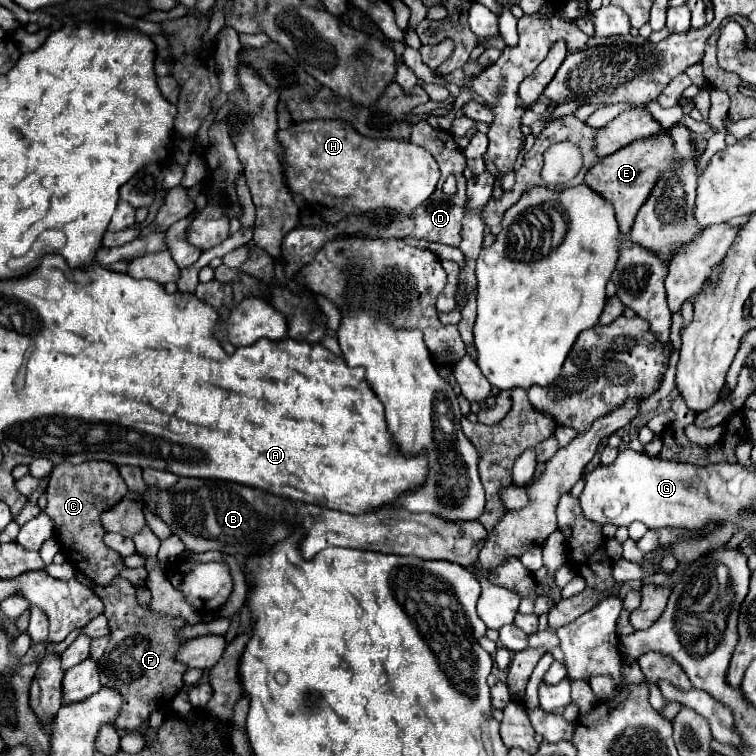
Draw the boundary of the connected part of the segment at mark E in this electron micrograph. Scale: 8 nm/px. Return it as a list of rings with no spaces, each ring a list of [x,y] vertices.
[[[661,130],[655,136],[649,138],[639,138],[631,144],[627,144],[625,148],[601,158],[585,176],[585,184],[589,184],[595,192],[599,192],[601,196],[609,198],[609,202],[615,206],[617,212],[617,220],[621,222],[621,232],[629,234],[635,216],[639,212],[639,208],[647,202],[647,198],[651,196],[657,180],[665,174],[665,170],[677,168],[679,164],[683,164],[677,154],[675,154],[675,144],[673,138],[669,134],[669,130]]]

